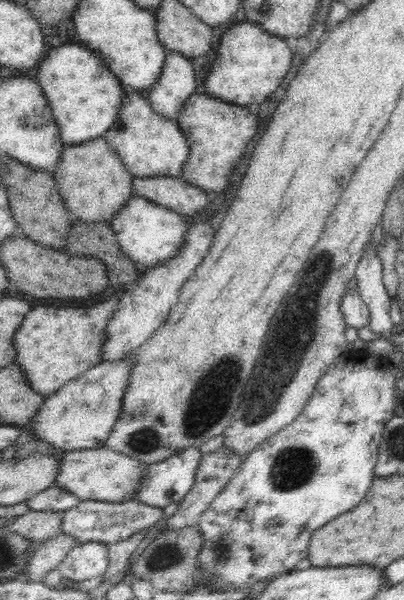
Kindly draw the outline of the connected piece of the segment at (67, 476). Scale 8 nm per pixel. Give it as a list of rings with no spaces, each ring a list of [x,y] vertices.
[[[106,447],[74,451],[60,451],[60,470],[52,487],[62,488],[81,501],[124,502],[132,501],[142,478],[146,476],[146,465],[114,452]]]

